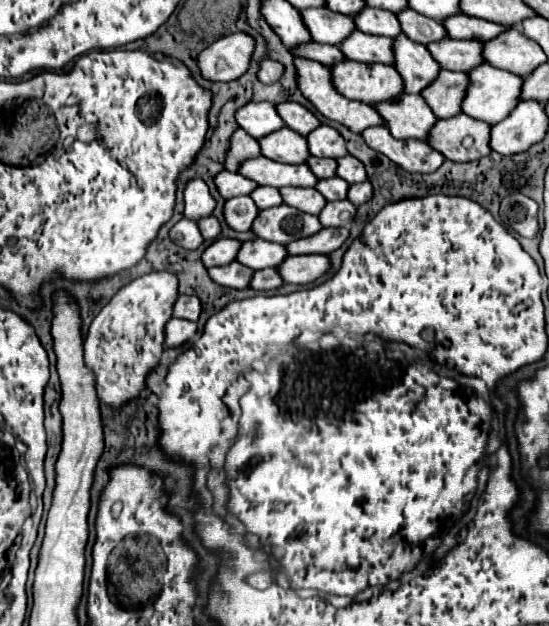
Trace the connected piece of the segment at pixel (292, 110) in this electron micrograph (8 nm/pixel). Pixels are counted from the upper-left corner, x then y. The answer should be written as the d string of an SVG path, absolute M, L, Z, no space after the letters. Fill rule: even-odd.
M281 102L281 104L277 104L277 112L289 128L293 128L295 132L299 132L303 136L307 136L309 132L313 132L315 128L321 126L321 120L301 104Z

